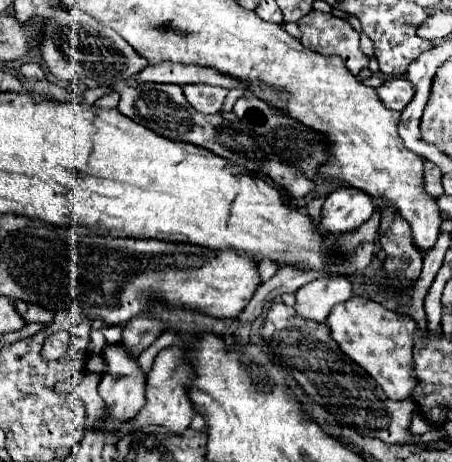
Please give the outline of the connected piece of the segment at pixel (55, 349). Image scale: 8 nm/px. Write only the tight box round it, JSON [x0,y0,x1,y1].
[41,331,71,361]

